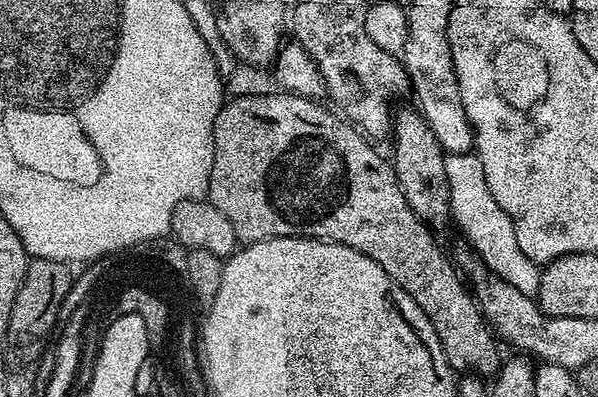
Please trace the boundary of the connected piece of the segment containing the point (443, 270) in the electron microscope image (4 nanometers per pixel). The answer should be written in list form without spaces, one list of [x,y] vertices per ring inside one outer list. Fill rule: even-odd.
[[[257,92],[229,97],[220,107],[218,116],[214,120],[214,164],[210,168],[206,198],[214,208],[218,208],[218,212],[222,212],[222,216],[226,216],[226,220],[230,220],[230,224],[234,226],[237,243],[261,242],[271,238],[322,238],[325,242],[346,244],[350,248],[370,256],[370,260],[377,262],[386,272],[386,276],[390,276],[390,280],[394,280],[394,284],[398,284],[402,288],[402,292],[406,292],[406,296],[410,296],[410,300],[414,300],[414,304],[418,304],[418,308],[422,308],[422,312],[430,320],[430,324],[442,344],[442,352],[453,371],[467,372],[472,376],[495,375],[501,367],[502,356],[496,351],[498,342],[493,335],[492,328],[484,321],[484,313],[477,306],[475,297],[470,293],[465,279],[458,273],[455,265],[450,261],[449,255],[447,258],[443,248],[436,243],[436,238],[432,235],[435,233],[413,212],[410,204],[406,204],[406,196],[398,184],[396,172],[392,169],[389,159],[385,155],[383,158],[372,147],[375,145],[351,122],[341,117],[335,109],[327,110],[326,107],[319,106],[321,104],[319,101],[303,98],[300,94],[268,93]]]

